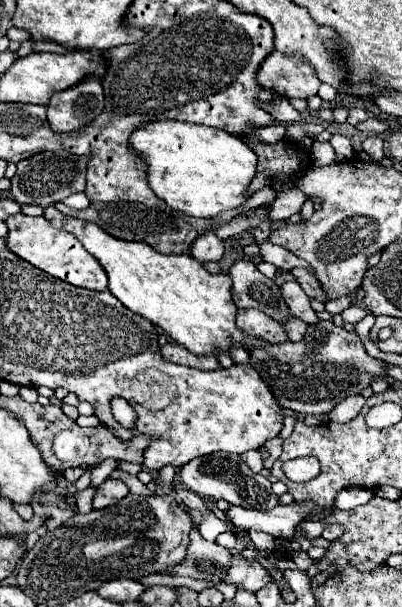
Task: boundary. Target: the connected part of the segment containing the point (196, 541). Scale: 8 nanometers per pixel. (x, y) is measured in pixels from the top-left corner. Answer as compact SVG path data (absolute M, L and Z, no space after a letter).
M194 527L190 531L190 547L186 561L176 567L176 575L208 583L220 583L228 567L232 567L230 549L218 545L216 541L206 541Z

